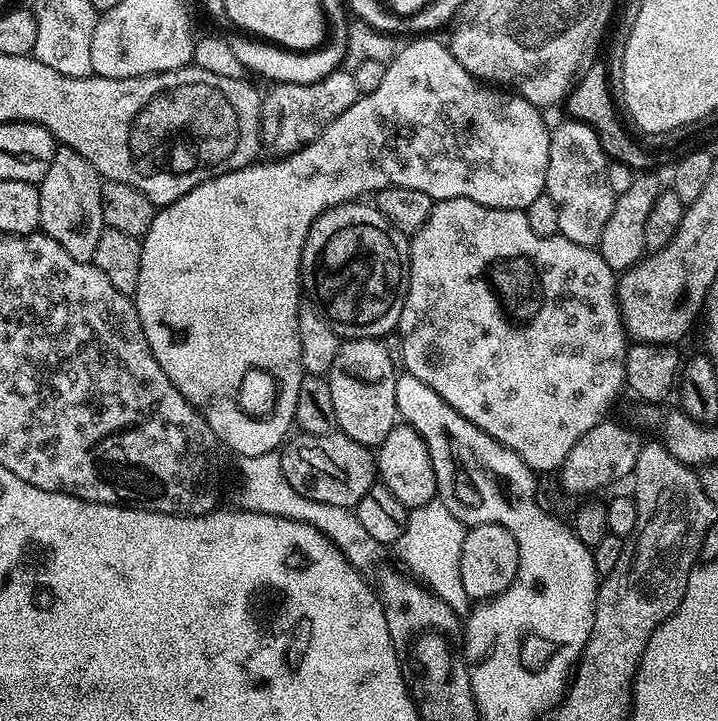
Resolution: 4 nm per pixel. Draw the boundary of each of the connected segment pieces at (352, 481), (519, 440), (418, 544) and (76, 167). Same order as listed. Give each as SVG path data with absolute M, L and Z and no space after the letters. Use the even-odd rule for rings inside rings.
M339 430L294 436L283 445L279 458L282 462L282 474L286 474L286 480L299 493L323 504L352 510L362 494L366 494L366 490L377 483L376 458L369 445L359 444Z
M450 198L449 200L437 200L433 203L429 210L428 217L425 222L410 240L410 247L408 249L410 254L410 270L408 271L408 293L404 299L402 306L402 314L400 315L400 323L398 325L398 333L402 340L402 358L404 359L403 371L414 378L421 379L426 386L430 386L434 393L441 396L450 406L454 408L462 416L468 419L476 427L480 427L490 438L496 439L502 446L506 446L510 450L514 450L526 462L526 466L532 469L537 474L543 472L555 473L560 465L564 463L564 458L569 450L572 449L574 442L586 432L599 424L601 420L605 419L608 406L615 396L619 388L625 387L624 383L624 354L626 351L626 333L624 325L620 321L620 308L616 303L616 282L618 279L617 273L608 265L606 258L602 258L602 254L595 247L579 244L578 242L570 242L565 236L539 236L534 234L534 230L530 230L530 222L526 218L523 210L518 208L491 208L490 206L482 206L478 202L474 202L470 198Z
M437 498L409 511L402 537L404 560L413 568L411 571L437 596L441 596L457 614L465 613L470 606L470 597L462 586L460 573L465 531L465 525L461 524L458 518L454 518L454 514L450 514L450 510L446 510L446 506Z
M60 146L57 147L54 158L50 162L50 170L46 170L46 174L40 179L38 185L40 189L40 228L47 236L54 238L54 242L58 242L58 246L62 246L62 250L66 250L66 254L70 254L70 258L83 264L92 260L94 250L98 250L98 238L104 233L106 227L100 201L101 183L102 177L96 173L94 166L90 166L90 162L86 162L86 158L82 158L82 154Z

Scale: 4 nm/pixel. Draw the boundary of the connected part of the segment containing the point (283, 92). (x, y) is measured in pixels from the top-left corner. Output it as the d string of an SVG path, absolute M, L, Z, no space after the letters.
M337 70L313 84L273 83L266 92L262 108L272 120L280 120L276 124L276 137L272 144L277 153L287 154L304 148L324 129L338 114L350 110L352 103L358 98L354 78L351 71Z

